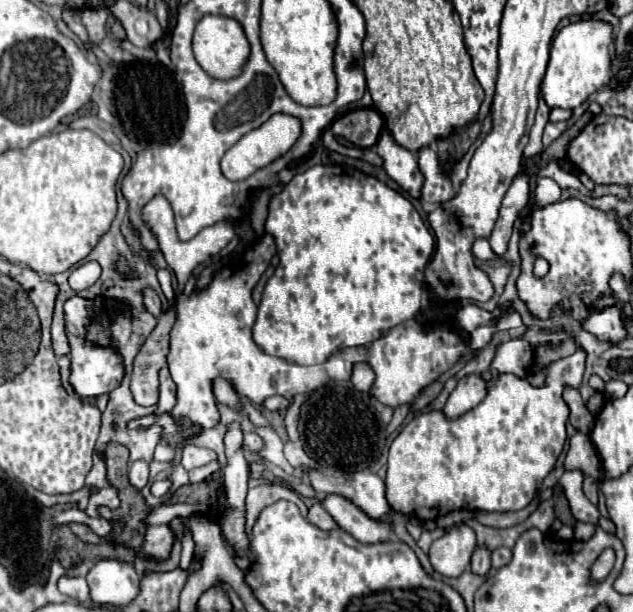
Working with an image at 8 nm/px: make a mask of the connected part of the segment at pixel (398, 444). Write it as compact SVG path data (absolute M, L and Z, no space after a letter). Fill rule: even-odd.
M585 352L561 358L547 366L545 384L535 388L527 378L515 374L497 374L489 380L485 400L457 420L447 420L443 412L435 410L413 418L401 434L391 442L387 464L387 500L395 512L413 516L417 520L437 520L453 510L485 510L509 512L521 510L533 502L545 476L555 468L565 444L565 424L569 408L563 400L565 386L579 388L585 370Z

